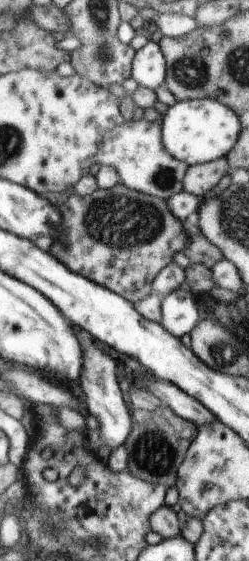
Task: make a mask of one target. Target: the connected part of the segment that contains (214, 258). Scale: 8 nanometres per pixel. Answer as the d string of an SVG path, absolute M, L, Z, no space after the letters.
M196 219L187 224L189 232L189 244L183 250L192 264L200 263L213 269L221 260L225 259L225 254L217 243L213 243L202 230Z

